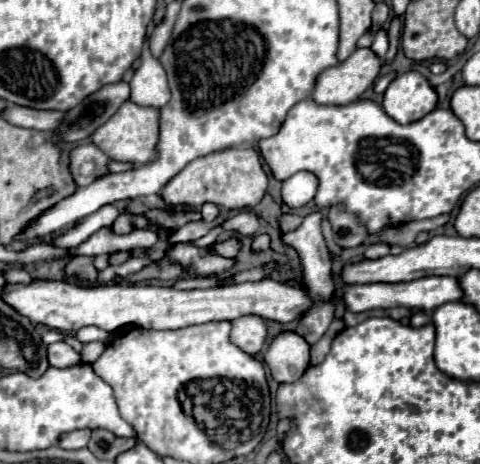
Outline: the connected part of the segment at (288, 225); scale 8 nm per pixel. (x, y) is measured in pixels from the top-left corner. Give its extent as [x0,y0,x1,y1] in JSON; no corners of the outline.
[279,215,301,233]

